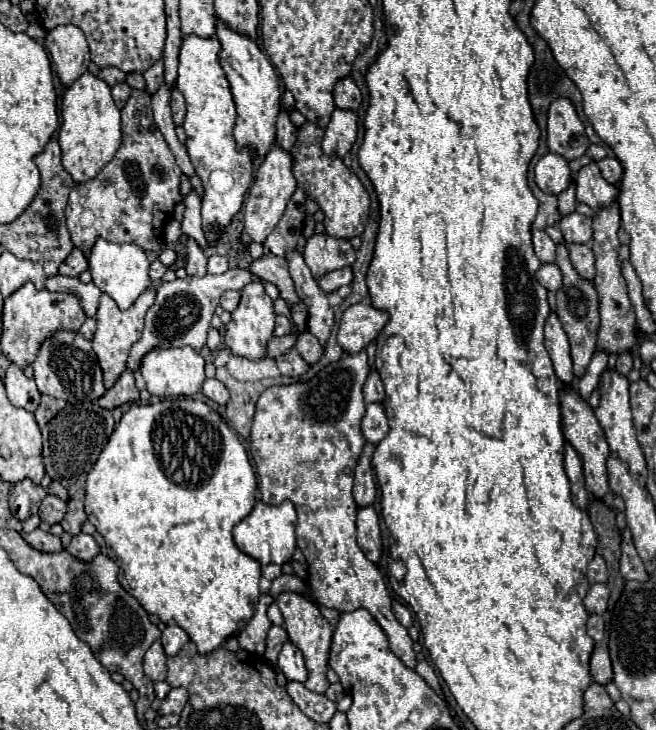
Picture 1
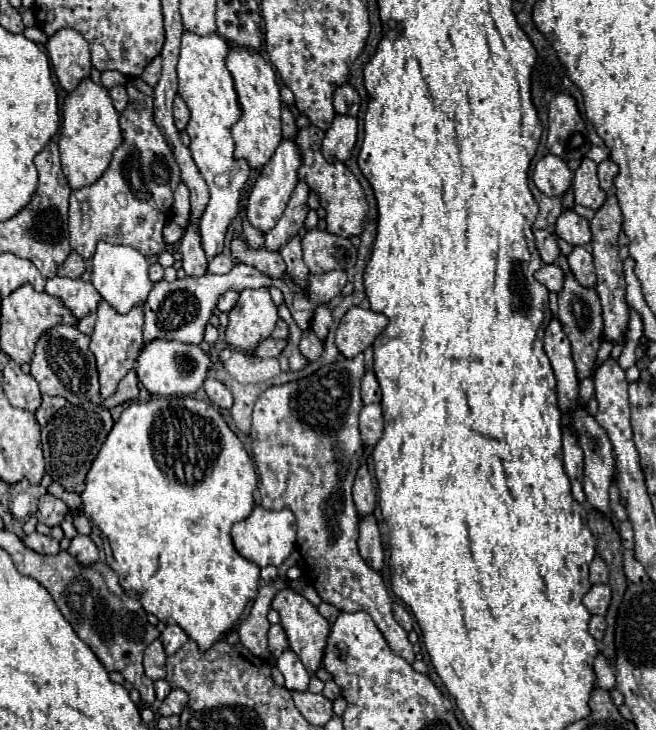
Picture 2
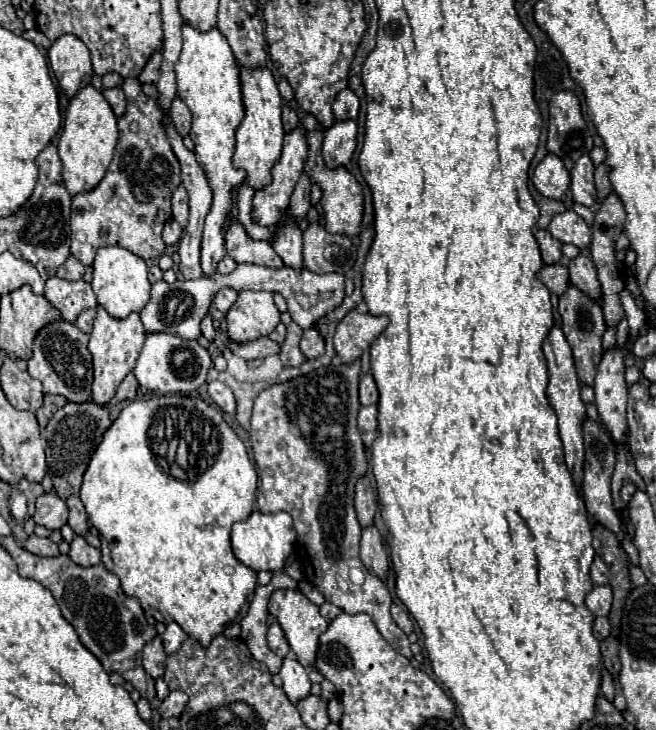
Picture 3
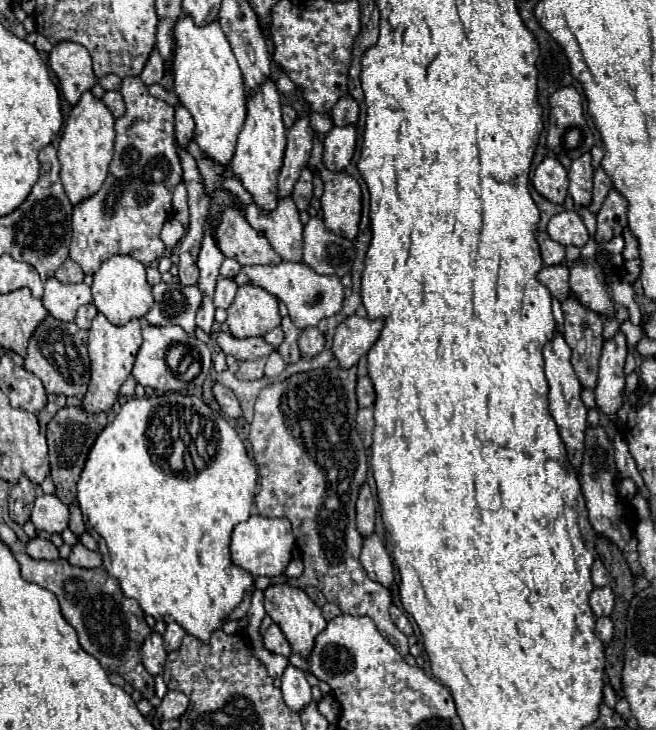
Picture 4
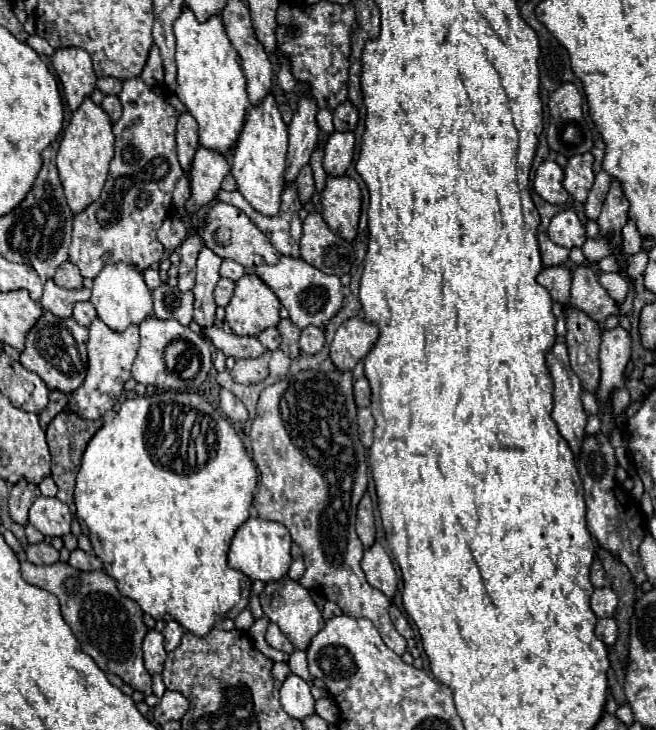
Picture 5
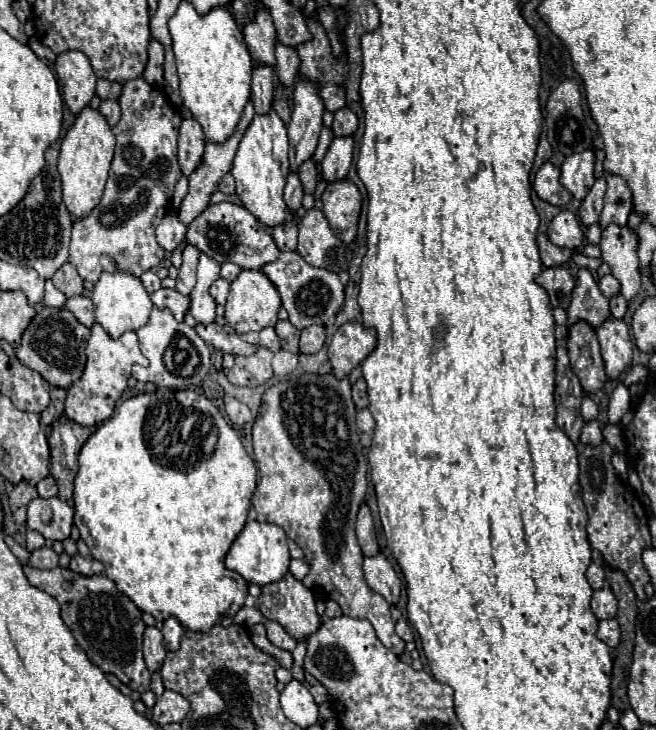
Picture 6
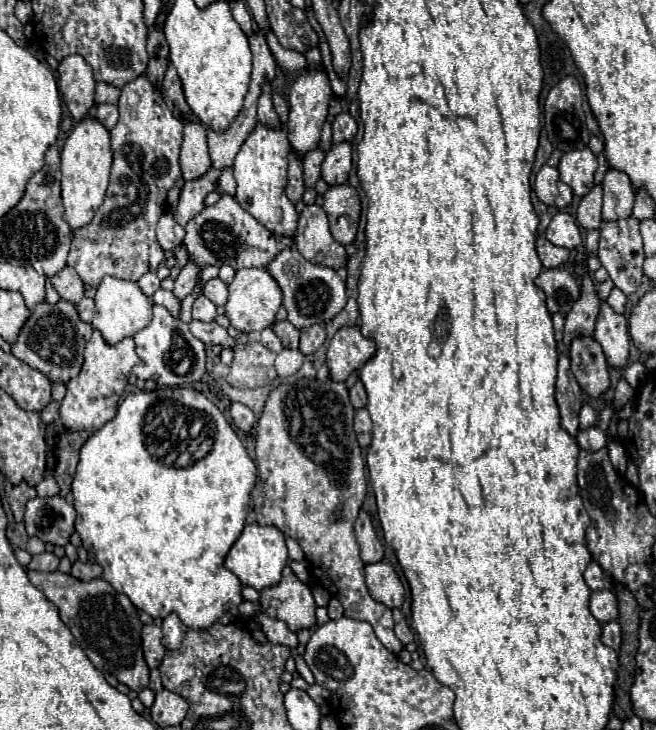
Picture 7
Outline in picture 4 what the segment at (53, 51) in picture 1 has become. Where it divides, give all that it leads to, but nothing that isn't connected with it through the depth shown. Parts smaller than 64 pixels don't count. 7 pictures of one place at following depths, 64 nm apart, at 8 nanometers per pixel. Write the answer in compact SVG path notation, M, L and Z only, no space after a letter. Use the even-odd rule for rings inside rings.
M60 42L50 52L50 68L60 80L60 88L70 106L76 106L80 96L96 84L92 58L82 44Z

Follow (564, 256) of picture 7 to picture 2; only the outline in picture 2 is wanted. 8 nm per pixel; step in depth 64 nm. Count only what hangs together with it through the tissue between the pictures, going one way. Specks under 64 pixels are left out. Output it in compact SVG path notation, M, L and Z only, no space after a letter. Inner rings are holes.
M534 230L534 236L536 236L536 246L538 246L542 262L554 264L560 256L560 248L558 248L554 234L550 230Z

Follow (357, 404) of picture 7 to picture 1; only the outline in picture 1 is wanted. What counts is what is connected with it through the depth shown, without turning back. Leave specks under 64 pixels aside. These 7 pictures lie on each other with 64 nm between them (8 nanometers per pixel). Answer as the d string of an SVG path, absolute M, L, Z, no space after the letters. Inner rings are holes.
M370 370L370 376L364 382L364 400L366 400L366 404L384 400L384 386L382 386L382 380L376 370Z

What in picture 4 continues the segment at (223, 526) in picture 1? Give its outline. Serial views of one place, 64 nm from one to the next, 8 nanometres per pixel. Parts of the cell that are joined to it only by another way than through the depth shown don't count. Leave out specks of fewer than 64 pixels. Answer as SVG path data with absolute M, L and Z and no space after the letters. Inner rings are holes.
M166 392L166 394L146 396L146 398L130 398L120 408L116 418L100 432L100 436L96 438L96 444L88 452L88 460L84 464L80 480L76 484L76 492L78 492L76 500L78 500L78 506L82 510L82 516L84 516L86 524L96 534L100 534L106 540L106 546L108 546L108 552L110 552L110 560L112 560L112 566L108 568L108 574L114 576L120 582L120 588L122 588L124 596L138 600L140 608L146 614L150 614L154 618L174 620L188 634L200 638L202 642L208 642L210 634L216 628L222 628L222 624L228 618L228 614L242 602L244 594L254 590L254 578L246 570L242 570L242 568L232 564L228 548L230 548L230 534L232 534L234 526L240 524L240 522L246 522L248 516L250 516L250 510L252 510L252 504L254 504L254 494L256 494L256 484L258 484L256 466L248 458L246 448L244 448L240 436L236 434L236 430L218 412L214 412L208 404L204 404L200 398L184 396L180 392ZM180 442L182 442L184 448L178 452L176 446L180 446ZM176 454L182 456L184 468L180 466L180 462L178 464L170 464L172 456L176 456Z

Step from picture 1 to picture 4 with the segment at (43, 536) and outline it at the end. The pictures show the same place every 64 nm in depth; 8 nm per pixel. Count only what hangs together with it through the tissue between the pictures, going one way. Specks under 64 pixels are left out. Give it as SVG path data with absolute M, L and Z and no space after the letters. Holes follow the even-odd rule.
M34 538L26 544L26 554L32 556L34 560L56 560L58 558L58 548L44 538Z

